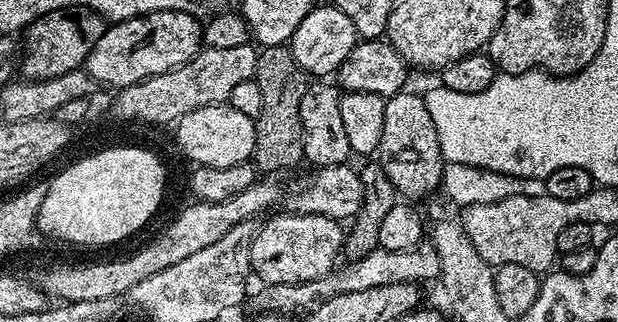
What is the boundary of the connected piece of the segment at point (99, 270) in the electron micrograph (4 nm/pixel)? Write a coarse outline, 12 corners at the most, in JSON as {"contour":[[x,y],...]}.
{"contour":[[272,178],[191,202],[145,248],[107,264],[44,268],[45,297],[123,297],[281,203]]}

